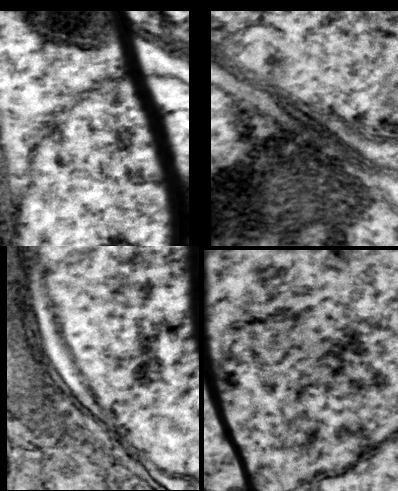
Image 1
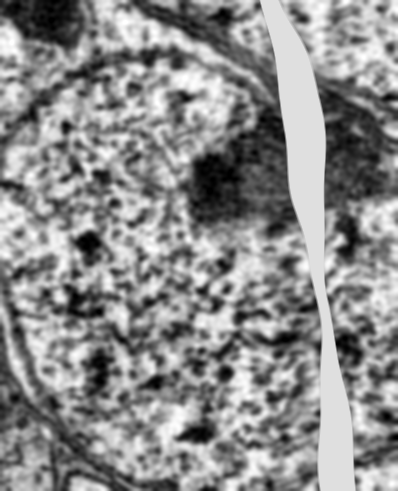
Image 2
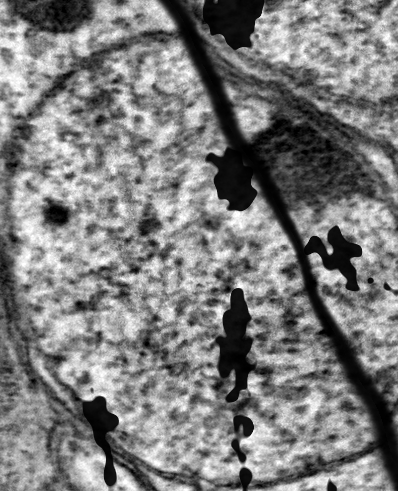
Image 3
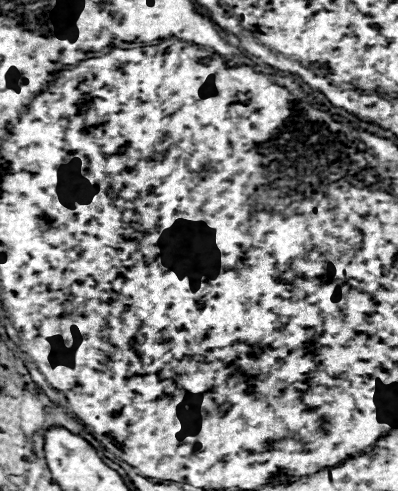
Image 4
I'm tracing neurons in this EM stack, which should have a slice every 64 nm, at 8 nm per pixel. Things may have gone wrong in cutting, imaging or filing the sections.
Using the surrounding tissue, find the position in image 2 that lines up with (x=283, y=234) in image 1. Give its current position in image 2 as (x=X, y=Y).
(x=272, y=221)

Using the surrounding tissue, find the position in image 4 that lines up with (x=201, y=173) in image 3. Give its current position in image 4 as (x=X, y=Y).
(x=182, y=183)

